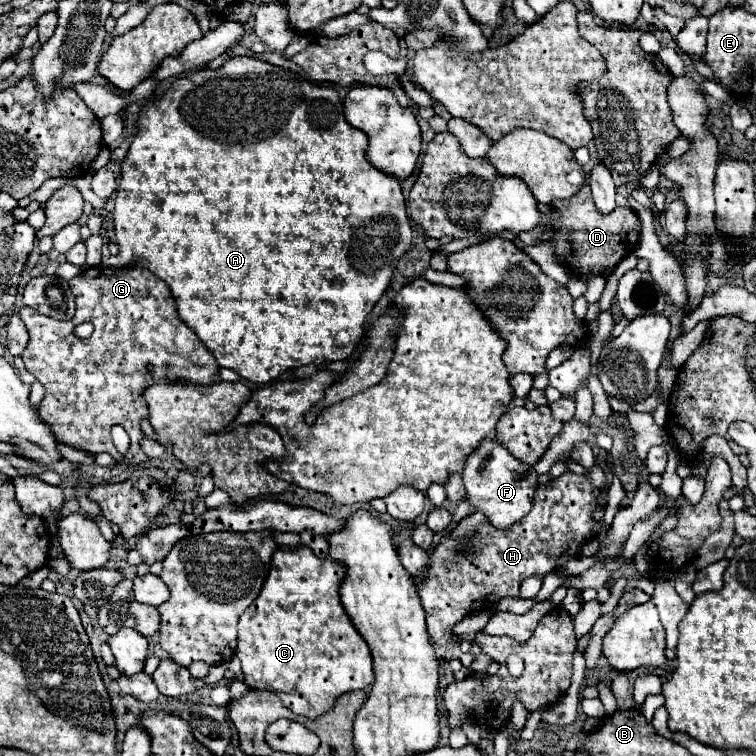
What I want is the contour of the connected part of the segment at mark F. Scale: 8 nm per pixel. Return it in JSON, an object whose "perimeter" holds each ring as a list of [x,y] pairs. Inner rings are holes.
{"perimeter":[[[495,438],[483,440],[479,448],[467,456],[463,470],[467,498],[489,518],[495,528],[507,528],[529,514],[537,490],[537,478],[539,474],[531,464],[521,464],[521,460],[515,460],[515,456],[511,456],[503,444],[497,444]]]}

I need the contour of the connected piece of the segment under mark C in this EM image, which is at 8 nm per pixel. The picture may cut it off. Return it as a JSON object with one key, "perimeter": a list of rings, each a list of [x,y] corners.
{"perimeter":[[[309,546],[277,548],[259,596],[239,618],[239,646],[235,654],[243,666],[243,682],[249,688],[281,692],[283,706],[287,706],[293,714],[315,718],[331,710],[335,698],[343,692],[363,690],[375,680],[369,646],[357,628],[353,628],[353,622],[339,598],[345,574],[345,564],[333,558],[319,558]]]}

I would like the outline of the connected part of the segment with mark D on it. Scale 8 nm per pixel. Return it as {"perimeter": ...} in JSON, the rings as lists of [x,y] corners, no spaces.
{"perimeter":[[[585,184],[575,196],[565,200],[555,200],[553,206],[559,210],[561,218],[553,226],[549,222],[547,230],[543,232],[541,240],[555,240],[555,252],[569,268],[569,272],[579,274],[581,278],[589,278],[593,274],[609,276],[619,260],[633,252],[639,234],[641,222],[635,212],[628,207],[616,206],[609,214],[601,214],[591,198],[591,188]]]}

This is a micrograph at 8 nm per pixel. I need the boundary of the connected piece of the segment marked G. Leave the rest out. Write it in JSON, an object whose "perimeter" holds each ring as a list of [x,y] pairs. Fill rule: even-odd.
{"perimeter":[[[93,266],[85,270],[83,274],[69,280],[69,286],[75,294],[77,310],[71,320],[53,320],[49,316],[39,314],[33,308],[19,308],[19,316],[27,326],[29,332],[29,344],[23,350],[21,358],[25,362],[25,368],[43,384],[45,398],[39,406],[39,416],[53,428],[53,434],[57,440],[71,444],[73,448],[97,454],[97,452],[109,452],[115,462],[129,462],[129,464],[141,464],[147,460],[147,456],[141,452],[139,440],[141,440],[141,426],[139,422],[147,418],[147,404],[141,398],[141,390],[153,384],[159,378],[179,378],[189,380],[193,384],[213,384],[219,382],[219,364],[211,356],[211,352],[205,348],[205,344],[199,340],[199,336],[179,318],[175,300],[171,296],[169,286],[151,274],[143,266],[125,266],[125,268],[109,268],[109,266]],[[91,322],[95,326],[95,332],[81,340],[73,334],[73,328],[77,324]],[[119,424],[127,430],[131,436],[131,446],[127,454],[119,454],[111,440],[111,426]]]}

